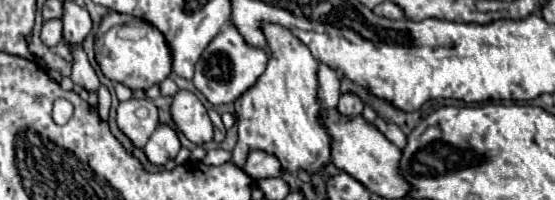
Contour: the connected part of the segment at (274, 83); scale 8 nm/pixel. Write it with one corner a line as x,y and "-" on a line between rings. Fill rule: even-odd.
261,24
261,32
265,34
267,44
269,44
269,62
267,62
265,72
257,78
257,82
235,100
239,142
233,150
231,162
237,166
245,166
245,158
251,150
265,150
269,154
275,154
287,172
297,172
297,168
303,168
309,174
315,174
327,162
331,162
331,144
327,144
327,136
323,136
323,128
319,128
319,122
315,120
315,112
319,112
319,108
321,108
315,100
315,96
317,96
317,60
313,58
309,48
297,36
293,36
291,30
287,30
285,26

